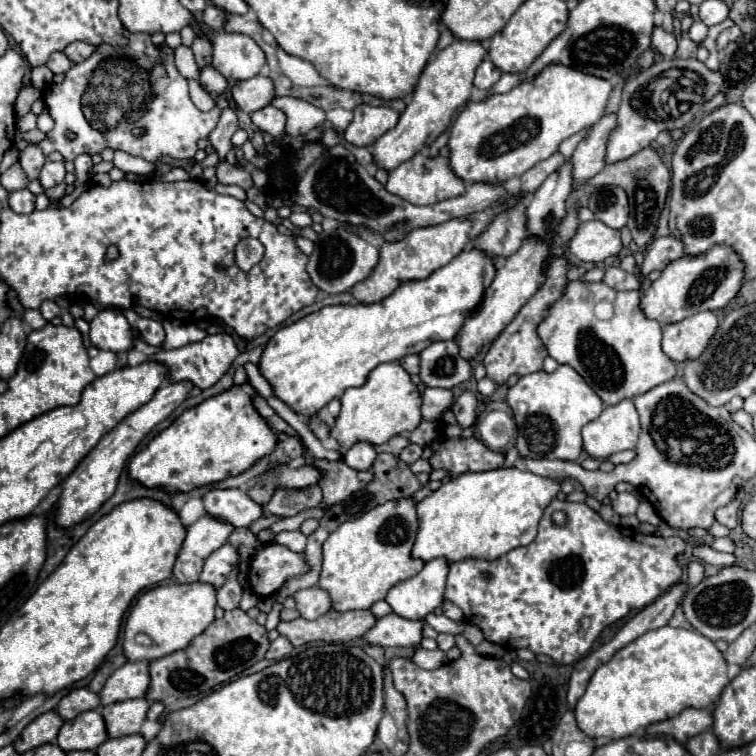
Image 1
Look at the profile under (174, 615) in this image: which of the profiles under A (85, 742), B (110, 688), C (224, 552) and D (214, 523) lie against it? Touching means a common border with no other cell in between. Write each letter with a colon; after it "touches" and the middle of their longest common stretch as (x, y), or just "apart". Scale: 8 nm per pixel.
A: apart
B: touches (139, 659)
C: touches (208, 583)
D: touches (184, 583)

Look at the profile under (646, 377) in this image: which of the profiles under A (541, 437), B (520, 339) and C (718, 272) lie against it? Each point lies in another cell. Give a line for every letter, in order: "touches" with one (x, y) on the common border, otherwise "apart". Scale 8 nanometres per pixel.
A: touches (584, 381)
B: touches (544, 316)
C: touches (644, 311)

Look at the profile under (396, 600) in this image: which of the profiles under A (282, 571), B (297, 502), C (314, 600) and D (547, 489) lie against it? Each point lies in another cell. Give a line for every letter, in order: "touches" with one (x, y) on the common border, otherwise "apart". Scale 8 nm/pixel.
A: apart
B: apart
C: apart
D: touches (439, 557)

